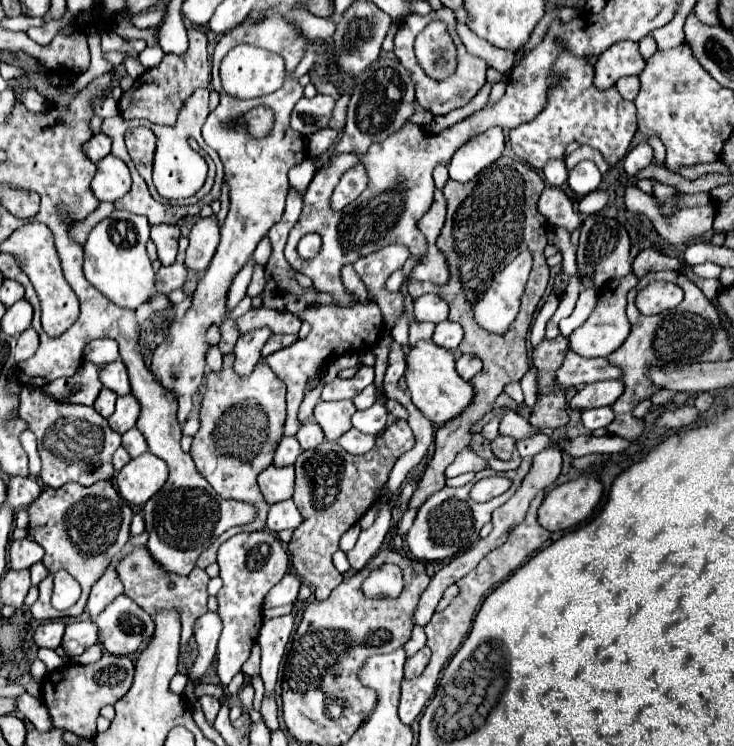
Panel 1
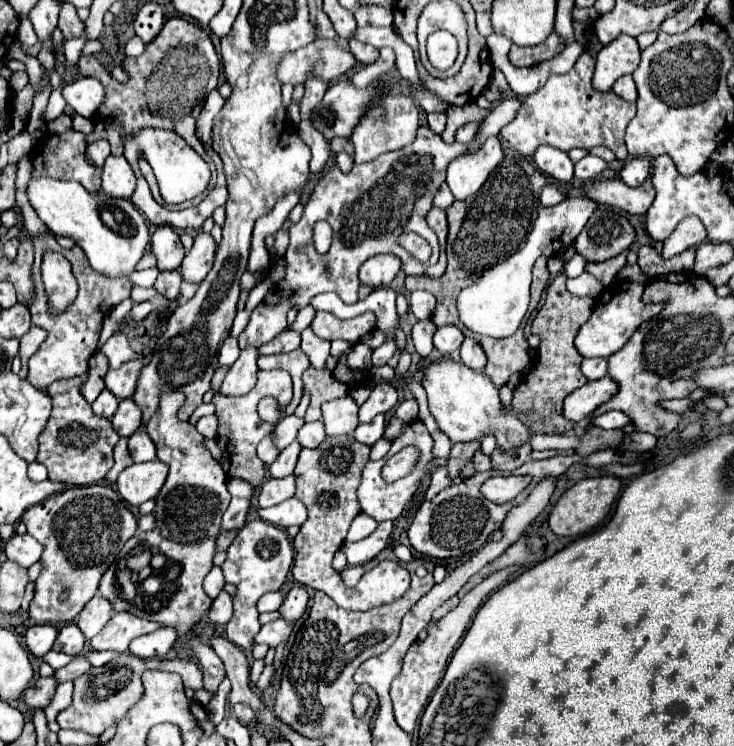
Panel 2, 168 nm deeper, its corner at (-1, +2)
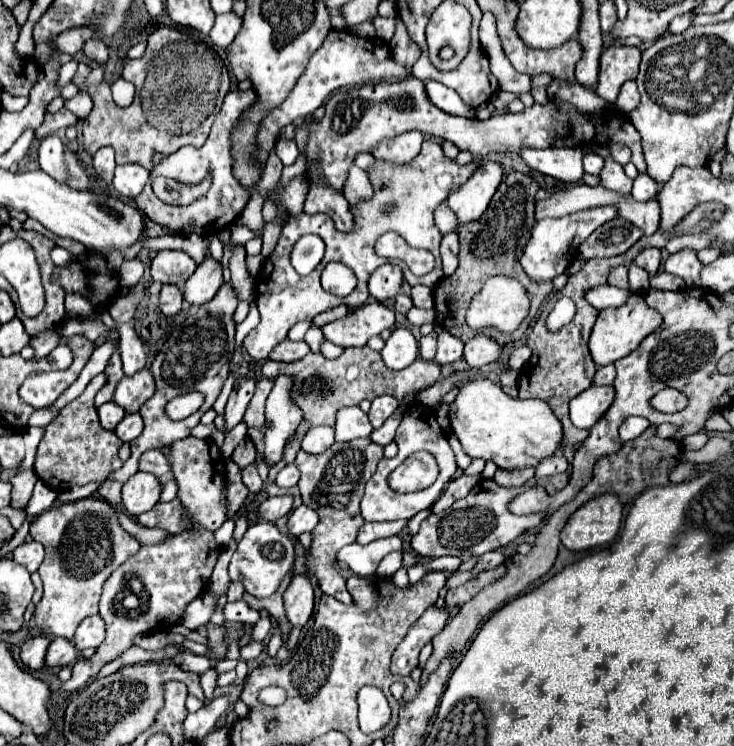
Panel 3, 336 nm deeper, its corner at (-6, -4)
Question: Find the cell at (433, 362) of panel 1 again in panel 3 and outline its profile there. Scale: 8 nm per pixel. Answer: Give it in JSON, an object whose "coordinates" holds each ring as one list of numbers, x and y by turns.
{"coordinates":[[487,378,459,386,459,396,451,404,449,420,453,432,463,444,463,450,471,458,491,460,501,470,509,472,537,466,543,458,553,456,563,442,563,426,547,402,539,398,511,398,501,390,501,386]]}

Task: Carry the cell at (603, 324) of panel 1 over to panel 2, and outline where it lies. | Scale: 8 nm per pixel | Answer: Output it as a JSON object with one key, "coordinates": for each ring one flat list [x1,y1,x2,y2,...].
{"coordinates":[[616,280,608,288,604,288,602,294,598,296,590,320,580,328,576,336,576,350,584,358,607,358,614,352,618,352,628,342,628,338,642,322,652,319,661,311,659,303,642,302,642,284,630,282,630,280]]}

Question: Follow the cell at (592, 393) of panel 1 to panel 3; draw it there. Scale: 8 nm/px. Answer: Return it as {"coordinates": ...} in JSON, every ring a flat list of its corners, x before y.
{"coordinates":[[591,386,579,396,575,396,569,404,571,408,571,422,577,428,591,428,603,414,605,410,613,404,615,390,613,386]]}

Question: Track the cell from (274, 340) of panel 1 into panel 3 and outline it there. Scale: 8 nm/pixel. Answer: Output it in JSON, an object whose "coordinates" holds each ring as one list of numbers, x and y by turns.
{"coordinates":[[285,340,281,344,277,344,271,354,269,354,269,360,275,360,275,362,295,362,303,356,307,356,311,352,309,344,305,340,301,342,293,342,293,340]]}

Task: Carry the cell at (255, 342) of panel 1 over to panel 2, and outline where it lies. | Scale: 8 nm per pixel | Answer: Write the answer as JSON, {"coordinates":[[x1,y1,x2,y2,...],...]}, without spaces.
{"coordinates":[[256,346,242,348,238,360,230,366,226,374,220,392,226,396,240,396,240,394,250,392,250,388,254,388,256,384,256,374,258,374,256,358,258,358]]}

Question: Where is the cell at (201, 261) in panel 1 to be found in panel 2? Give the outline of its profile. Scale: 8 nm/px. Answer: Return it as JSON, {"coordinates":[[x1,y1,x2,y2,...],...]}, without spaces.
{"coordinates":[[200,230,198,236,194,238,194,246,190,252,186,252,184,260,182,260,182,276,188,282,202,282,206,278,206,274,212,268,214,262,214,252,216,252,216,242,214,238]]}

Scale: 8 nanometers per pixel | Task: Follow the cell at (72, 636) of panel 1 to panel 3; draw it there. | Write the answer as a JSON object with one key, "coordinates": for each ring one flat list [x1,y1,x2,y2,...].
{"coordinates":[[53,638,47,654,45,654,45,666,69,666,77,658,77,650,73,642,67,642,65,638]]}

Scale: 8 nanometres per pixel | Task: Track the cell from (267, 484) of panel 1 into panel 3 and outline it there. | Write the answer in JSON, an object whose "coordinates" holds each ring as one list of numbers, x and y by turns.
{"coordinates":[[285,494,285,496,271,496,269,500,265,500,259,508,257,508,257,514,267,520,267,522,275,522,279,520,281,516,285,516,293,506,293,496]]}

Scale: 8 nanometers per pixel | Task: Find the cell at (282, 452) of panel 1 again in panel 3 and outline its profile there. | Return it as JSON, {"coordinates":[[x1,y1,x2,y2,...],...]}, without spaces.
{"coordinates":[[287,464,279,474,277,474,277,486,279,488,291,488,299,482,299,470,295,464]]}

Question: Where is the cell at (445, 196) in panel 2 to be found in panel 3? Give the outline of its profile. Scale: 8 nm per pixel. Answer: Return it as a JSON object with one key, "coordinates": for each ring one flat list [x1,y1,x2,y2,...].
{"coordinates":[[445,204,439,206,439,210,435,212,435,222,437,222,442,236,453,232,453,230,457,228,457,226,455,226,455,214,451,214,451,210,449,210]]}

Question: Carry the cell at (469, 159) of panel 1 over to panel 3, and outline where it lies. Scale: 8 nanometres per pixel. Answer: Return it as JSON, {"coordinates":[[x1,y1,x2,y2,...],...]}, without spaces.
{"coordinates":[[487,162,479,166,459,190,451,192,451,196,447,198,447,206,455,212,457,224,463,226,469,222,477,222,485,214,499,182,501,182,499,162]]}

